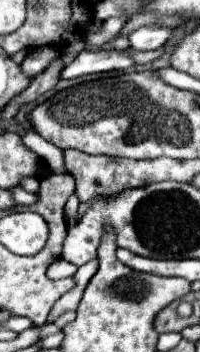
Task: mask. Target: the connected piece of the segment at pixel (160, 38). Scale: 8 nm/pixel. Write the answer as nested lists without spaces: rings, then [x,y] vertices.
[[[160,24],[142,26],[130,34],[132,50],[156,50],[168,42],[170,32],[172,32],[172,28],[160,26]]]

